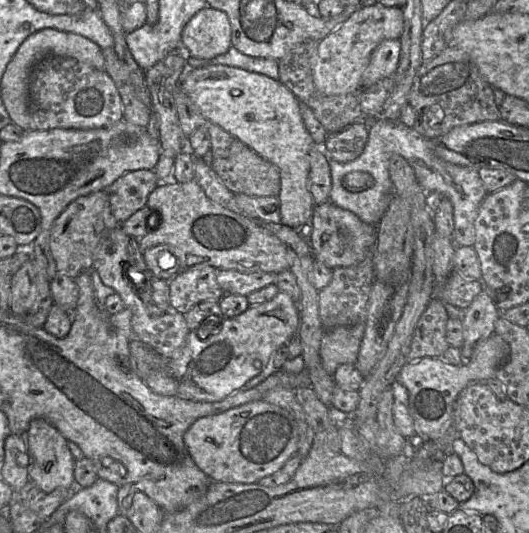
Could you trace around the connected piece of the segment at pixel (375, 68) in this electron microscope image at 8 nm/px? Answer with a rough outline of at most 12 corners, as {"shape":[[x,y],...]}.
{"shape":[[399,39],[383,41],[362,74],[361,88],[393,76]]}

